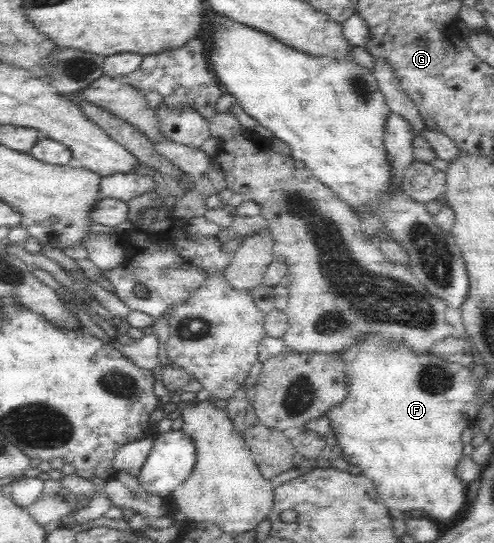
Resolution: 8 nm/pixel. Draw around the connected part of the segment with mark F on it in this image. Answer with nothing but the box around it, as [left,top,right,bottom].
[325,336,478,524]

